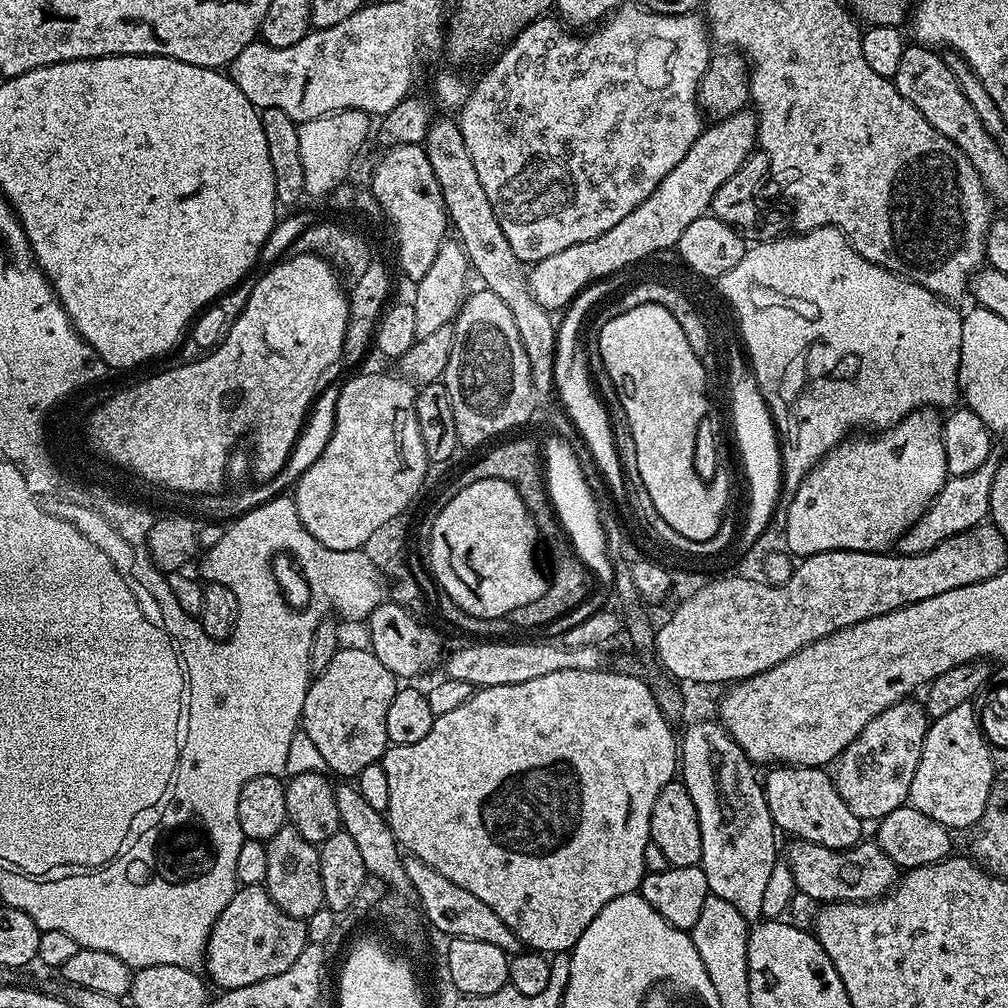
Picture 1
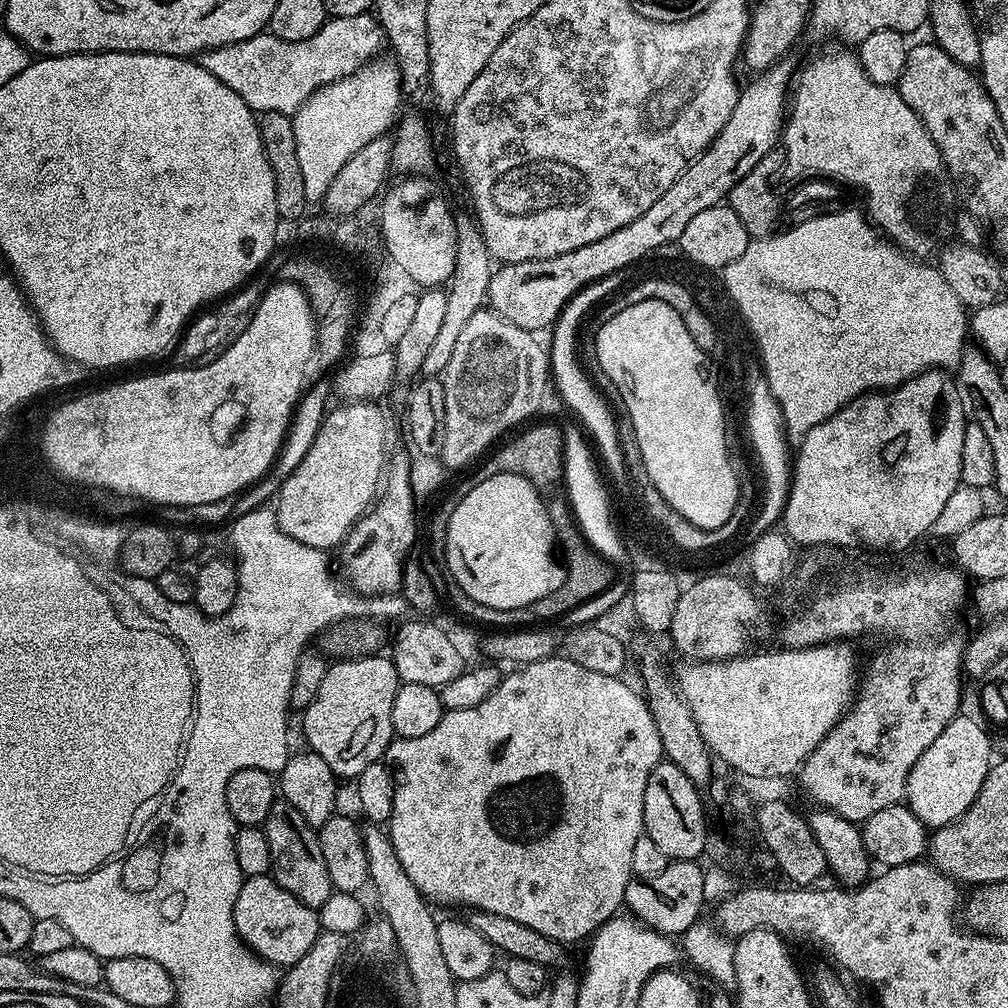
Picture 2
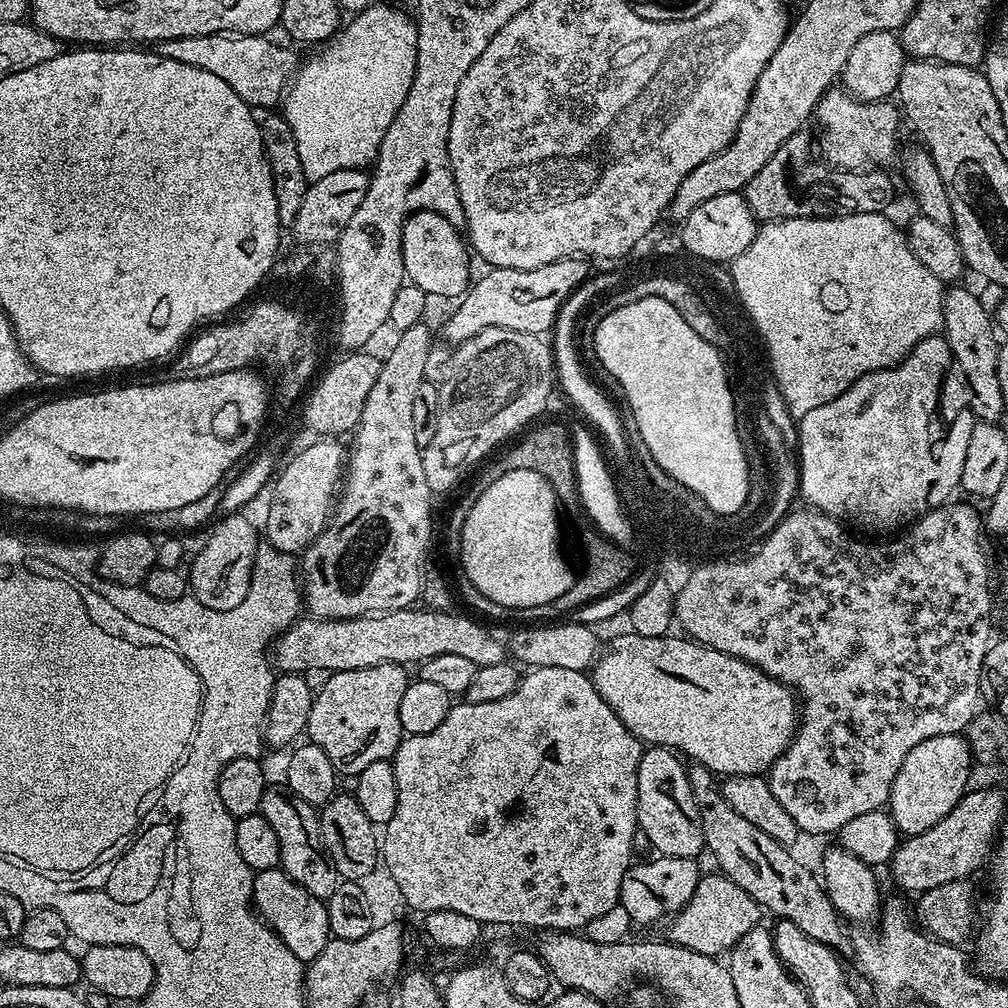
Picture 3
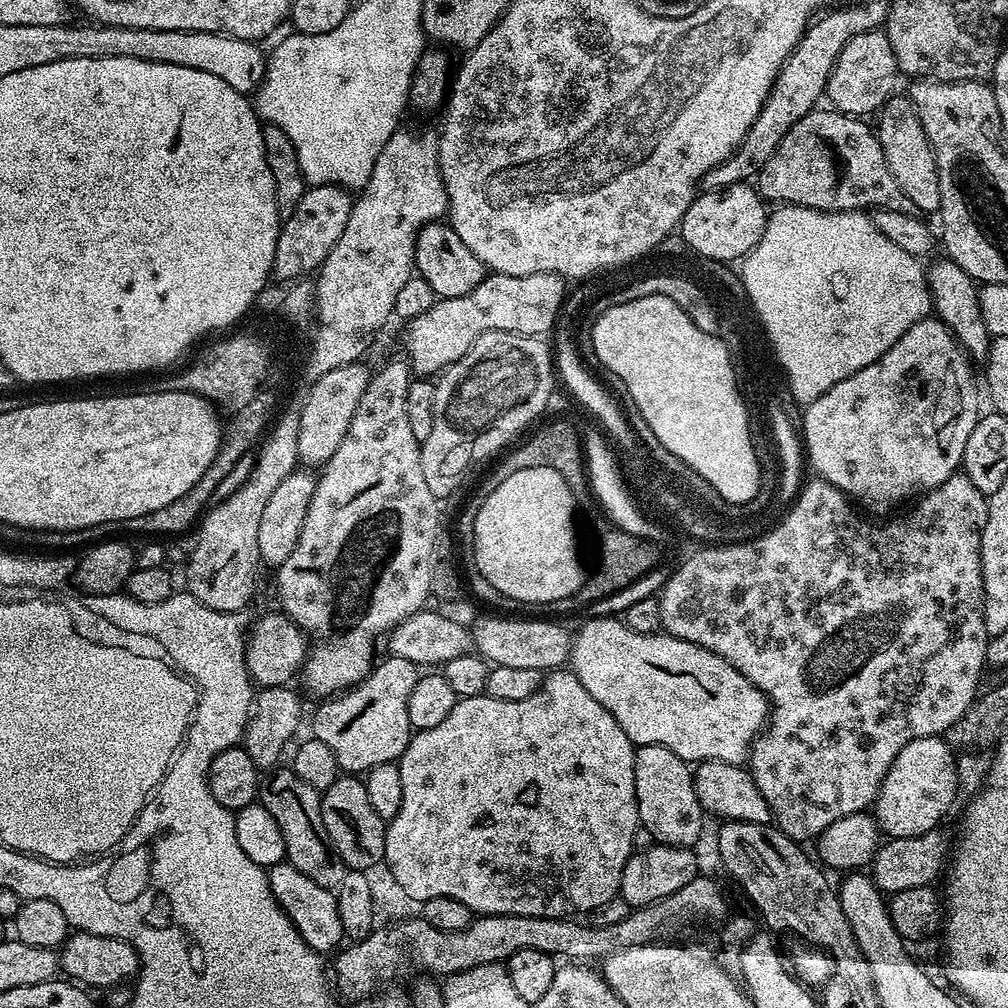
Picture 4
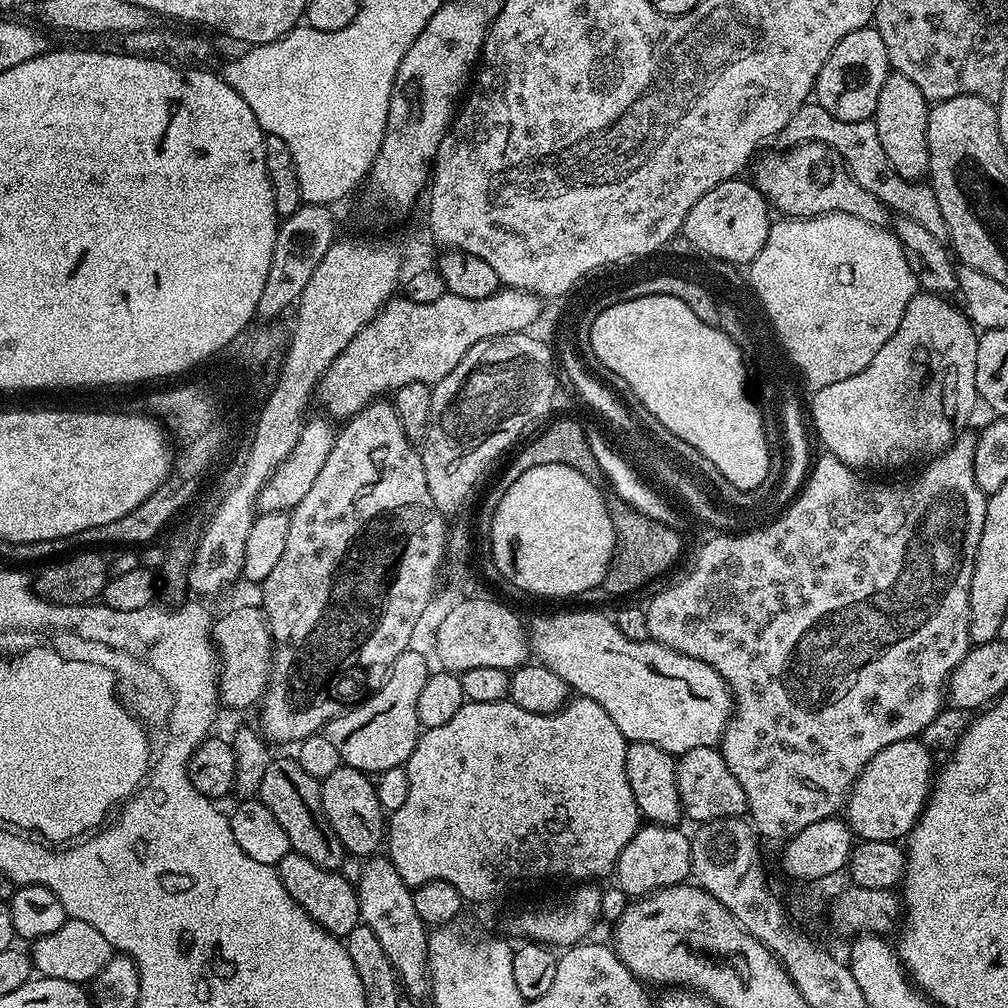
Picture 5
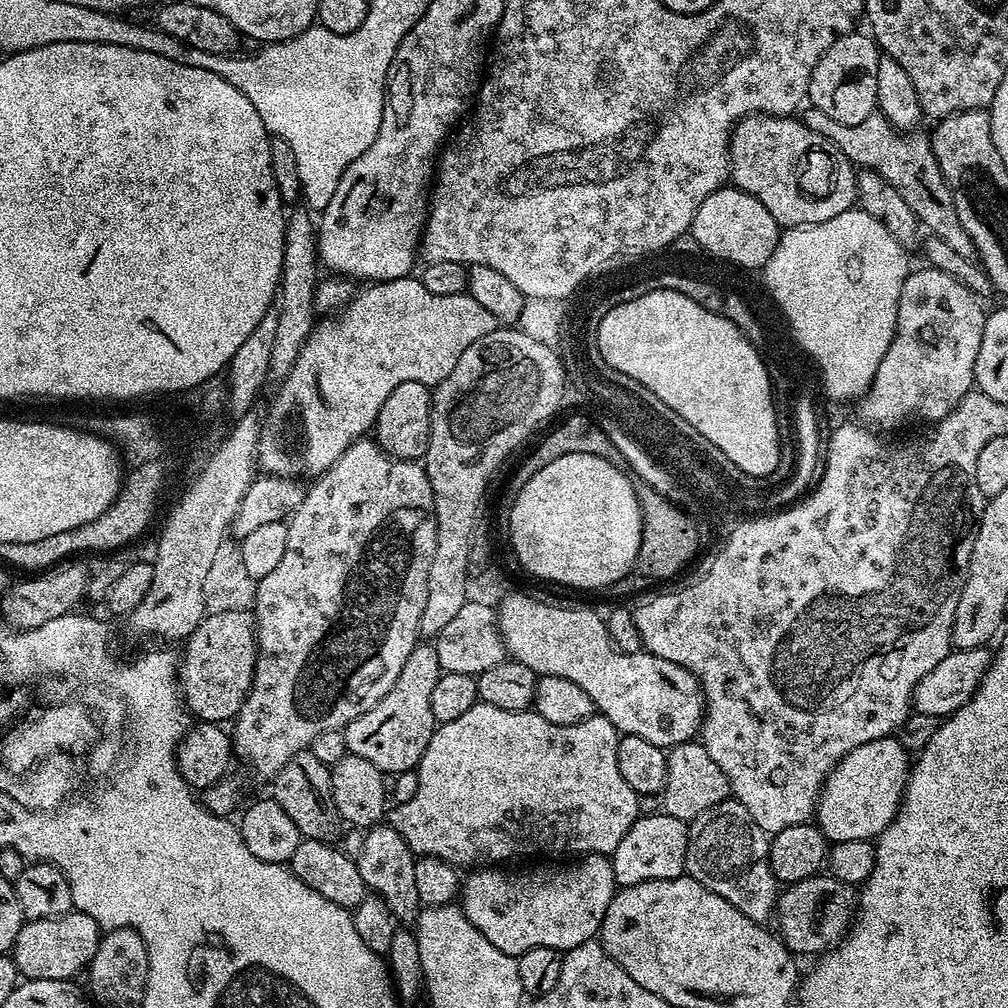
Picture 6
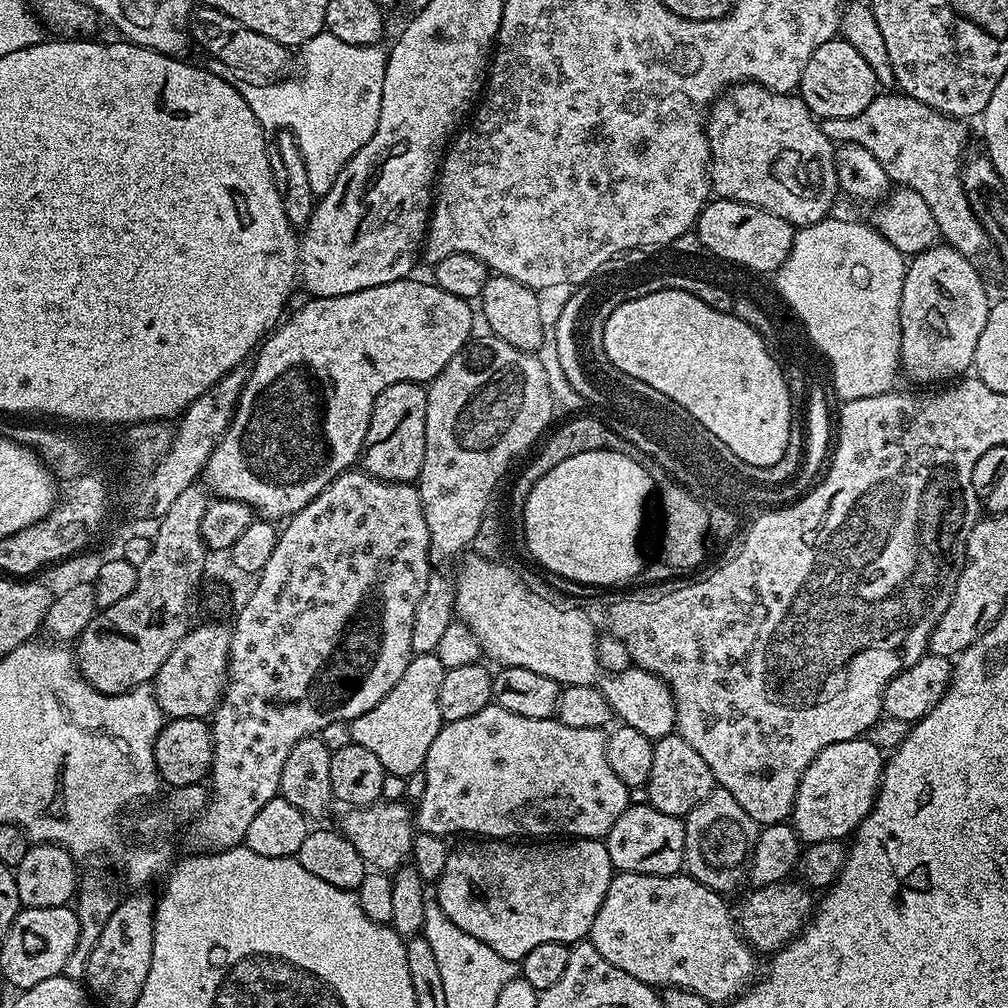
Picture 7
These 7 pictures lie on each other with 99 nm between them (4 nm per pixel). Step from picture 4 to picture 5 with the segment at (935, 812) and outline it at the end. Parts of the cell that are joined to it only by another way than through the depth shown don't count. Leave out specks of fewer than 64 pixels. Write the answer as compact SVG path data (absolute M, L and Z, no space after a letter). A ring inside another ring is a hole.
M909 738L878 750L878 754L866 762L846 801L848 826L860 840L900 842L907 837L928 805L934 783L932 756L923 742Z

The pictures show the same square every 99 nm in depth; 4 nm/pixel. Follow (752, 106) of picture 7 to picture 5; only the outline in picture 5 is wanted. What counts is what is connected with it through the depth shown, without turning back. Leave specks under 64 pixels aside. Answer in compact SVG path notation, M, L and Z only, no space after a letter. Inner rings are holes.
M802 144L795 148L768 152L755 161L754 183L773 209L788 218L811 218L831 212L845 212L871 224L887 225L889 209L870 190L862 190L848 173L844 160L828 144Z

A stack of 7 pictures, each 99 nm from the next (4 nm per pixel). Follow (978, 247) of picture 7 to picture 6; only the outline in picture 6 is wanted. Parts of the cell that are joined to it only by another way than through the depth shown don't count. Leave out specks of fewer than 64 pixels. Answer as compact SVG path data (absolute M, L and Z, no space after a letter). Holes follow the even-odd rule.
M811 106L805 107L803 112L805 126L837 144L841 154L853 165L877 172L890 186L894 186L931 235L942 238L942 242L948 243L957 254L962 254L962 258L972 260L976 256L970 234L966 234L966 230L962 230L962 222L958 222L952 191L938 166L931 139L925 133L923 136L920 130L895 128L879 111L872 112L870 118L858 122L858 126L842 126L842 122L834 122L827 114L822 114L822 110Z

